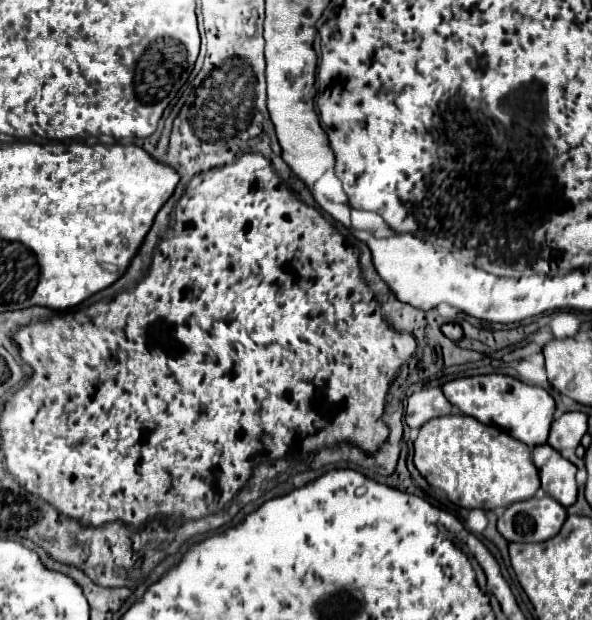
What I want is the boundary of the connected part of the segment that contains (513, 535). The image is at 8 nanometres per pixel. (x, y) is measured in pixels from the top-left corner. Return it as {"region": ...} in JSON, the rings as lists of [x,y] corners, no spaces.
{"region":[[[534,496],[510,504],[498,518],[498,532],[508,542],[544,542],[560,532],[566,516],[566,508],[554,498]]]}

